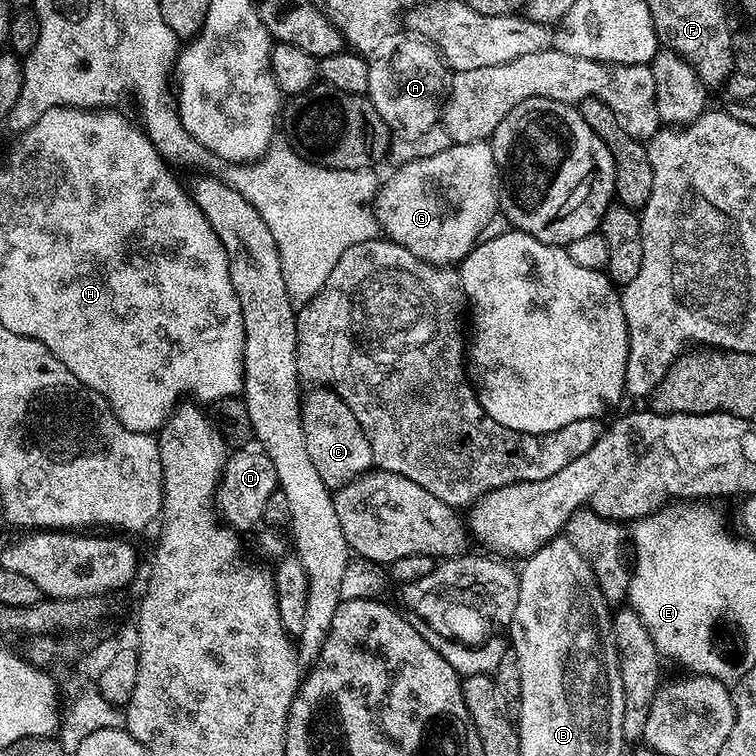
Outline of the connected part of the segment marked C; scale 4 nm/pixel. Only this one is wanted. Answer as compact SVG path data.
M324 386L313 387L309 392L312 393L303 397L300 406L300 421L306 434L306 450L314 461L318 474L322 474L322 482L335 490L373 467L370 442L362 426L358 426L354 410L350 410L350 406L342 402L337 392Z

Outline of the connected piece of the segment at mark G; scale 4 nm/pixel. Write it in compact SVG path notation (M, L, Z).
M479 140L473 144L452 144L446 150L442 150L442 154L433 154L431 158L418 158L414 162L406 162L405 164L393 167L393 172L388 177L383 177L382 183L376 190L376 220L380 223L381 233L387 239L392 240L398 246L406 246L406 250L410 250L410 254L414 254L416 259L425 260L428 264L438 264L441 266L456 266L460 261L464 260L472 253L478 241L481 239L482 233L487 229L490 218L494 218L498 214L498 169L494 162L494 154L492 153L492 145L488 140Z

